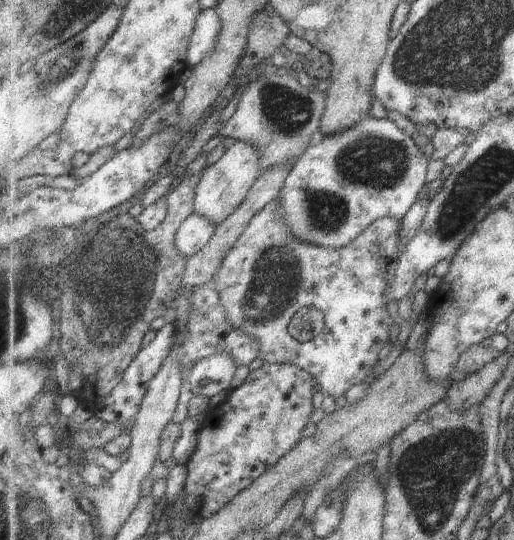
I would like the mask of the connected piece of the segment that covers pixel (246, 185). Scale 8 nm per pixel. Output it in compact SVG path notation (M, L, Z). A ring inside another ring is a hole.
M236 140L218 162L204 169L204 174L199 178L195 190L194 213L207 218L215 226L220 226L231 218L237 208L248 198L249 190L261 177L261 173L260 154L256 148L241 140Z

